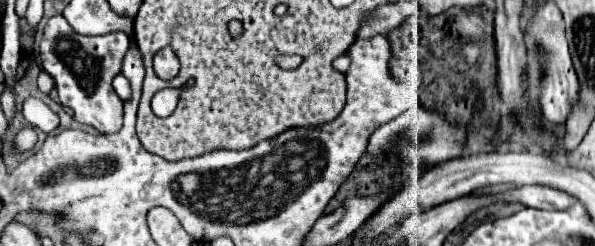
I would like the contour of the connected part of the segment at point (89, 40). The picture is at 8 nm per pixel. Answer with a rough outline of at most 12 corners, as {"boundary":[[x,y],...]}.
{"boundary":[[47,23],[39,59],[59,103],[101,133],[123,123],[111,89],[129,37]]}

